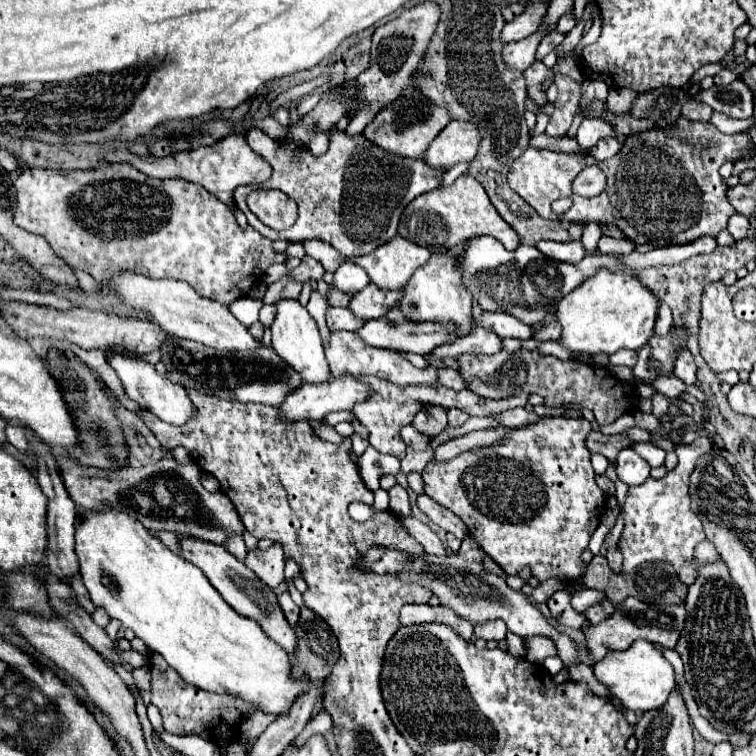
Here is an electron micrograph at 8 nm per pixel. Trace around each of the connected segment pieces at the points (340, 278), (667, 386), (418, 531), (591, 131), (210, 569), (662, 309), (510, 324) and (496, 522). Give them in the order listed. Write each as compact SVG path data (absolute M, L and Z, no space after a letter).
M343 262L335 270L335 278L333 278L333 286L351 296L361 292L369 282L371 280L369 280L367 272L359 264L353 264L353 262Z
M659 376L650 384L650 386L656 387L656 389L670 398L678 398L681 393L686 392L696 397L700 402L706 401L705 394L701 392L697 386L686 385L676 376Z
M399 516L399 522L429 554L445 554L445 546L441 544L439 536L427 524L423 524L411 516Z
M585 118L583 124L579 126L579 132L577 132L577 142L583 150L589 150L593 148L601 138L617 138L617 132L613 130L613 126L605 120L599 120L599 118Z
M185 538L181 540L181 556L185 560L189 560L191 564L195 564L197 568L201 568L201 572L209 578L209 582L213 584L213 588L223 596L223 600L241 616L251 618L255 622L259 622L259 626L265 630L265 636L269 640L273 640L275 644L279 644L289 658L293 660L297 654L297 634L291 628L291 624L287 622L279 602L277 602L277 594L257 578L257 574L253 570L249 570L241 560L237 560L233 554L229 554L223 546L213 544L213 542L205 542L199 538Z
M659 302L659 314L657 314L657 322L655 322L655 328L653 328L653 336L665 338L671 332L671 324L673 324L671 308L665 302Z
M493 312L493 314L483 314L481 316L481 326L487 328L489 332L495 332L499 338L517 338L517 340L527 340L533 336L531 328L525 326L523 322L517 322L517 318L503 314L503 312Z
M557 416L557 418L551 418L549 422L537 422L537 426L523 426L523 428L517 428L513 430L513 434L509 434L509 438L505 438L503 442L499 444L493 444L493 446L483 446L483 448L475 448L475 450L469 450L469 452L463 452L459 454L457 458L453 460L447 460L447 462L429 462L423 470L423 482L425 482L425 494L429 498L433 498L435 502L439 502L441 506L449 508L453 514L457 514L469 534L475 534L473 540L481 546L481 550L491 556L503 572L507 574L513 574L513 576L519 576L519 572L523 568L531 568L531 576L537 578L539 582L545 582L549 578L557 578L561 582L575 582L575 580L581 580L585 576L585 570L587 570L587 564L583 564L581 560L581 554L585 552L585 548L589 546L589 540L595 532L595 528L599 526L601 522L601 516L605 512L605 496L603 492L599 490L599 486L595 484L595 472L593 472L593 466L591 466L591 452L585 448L585 438L591 430L591 424L585 420L585 418L565 418L565 416Z

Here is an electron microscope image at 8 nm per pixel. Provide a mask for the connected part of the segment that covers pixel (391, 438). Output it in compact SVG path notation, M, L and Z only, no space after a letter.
M361 378L363 384L369 386L369 396L363 400L363 402L357 402L353 406L353 412L355 416L361 420L361 424L369 430L369 442L373 448L377 448L379 452L383 454L391 454L399 460L405 458L407 446L399 436L399 430L401 426L405 424L411 424L417 410L423 406L423 404L439 404L443 408L461 408L465 410L469 416L491 416L491 414L497 414L497 412L505 412L509 408L515 408L515 406L525 406L527 404L527 396L513 396L513 398L505 398L505 400L489 400L489 398L481 398L477 396L475 392L471 390L461 390L461 392L455 392L455 390L449 390L445 386L441 386L441 390L425 390L423 388L399 388L399 386L393 386L391 382L381 382L379 378Z

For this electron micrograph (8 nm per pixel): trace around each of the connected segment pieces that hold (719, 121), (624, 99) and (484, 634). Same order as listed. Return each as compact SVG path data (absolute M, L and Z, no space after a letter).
M713 112L711 124L715 124L715 128L721 130L723 134L741 134L753 126L753 120L751 118L749 120L735 120L735 118L729 118L727 114Z
M610 88L607 99L608 109L615 115L622 115L629 111L632 101L638 93L628 88Z
M497 620L497 622L485 622L485 624L475 624L475 638L477 640L485 640L485 642L501 642L505 640L505 622Z

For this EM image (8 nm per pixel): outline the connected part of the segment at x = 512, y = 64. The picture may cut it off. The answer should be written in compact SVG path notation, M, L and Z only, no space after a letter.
M535 32L529 38L523 38L521 42L509 44L503 48L503 62L509 70L515 72L525 72L533 62L535 62L535 50L541 42L541 38L545 36L545 32Z

